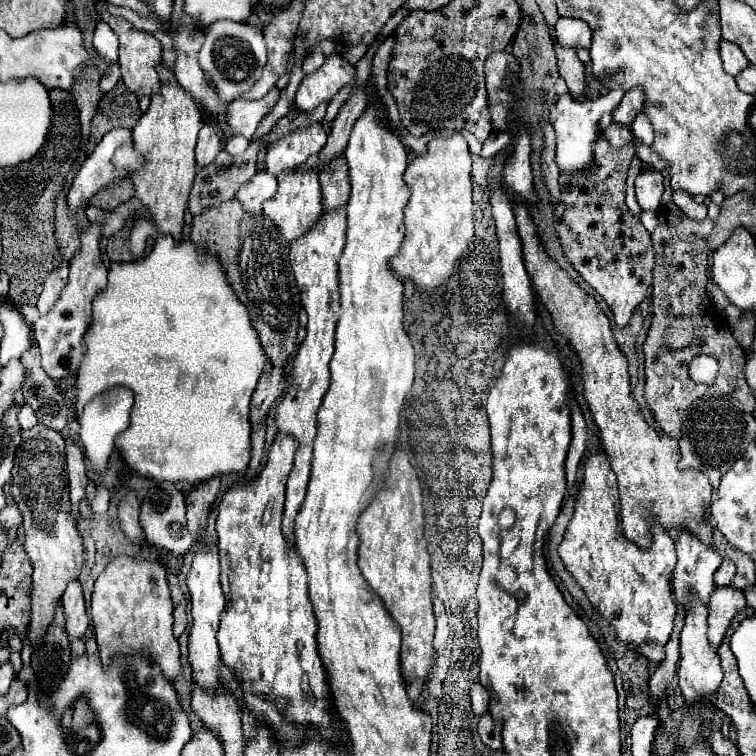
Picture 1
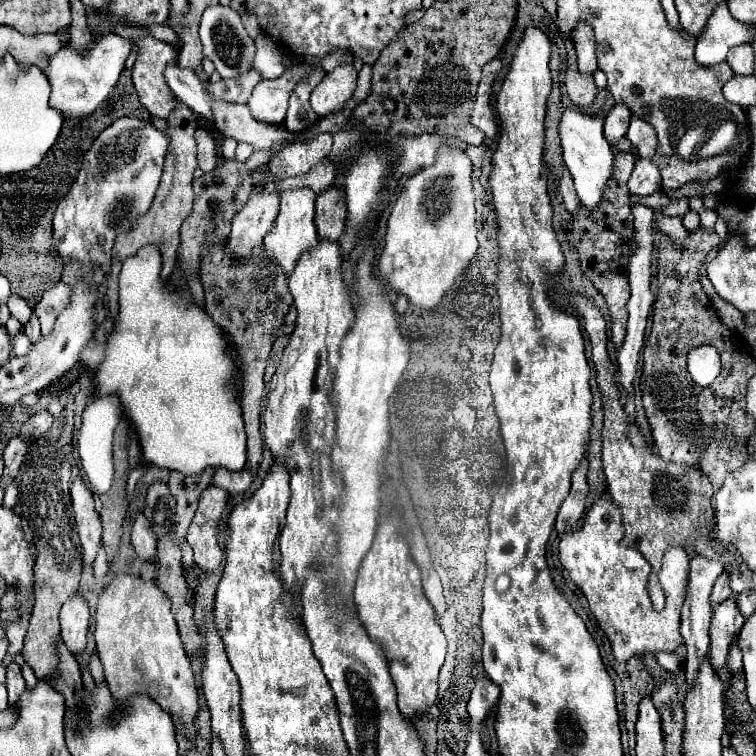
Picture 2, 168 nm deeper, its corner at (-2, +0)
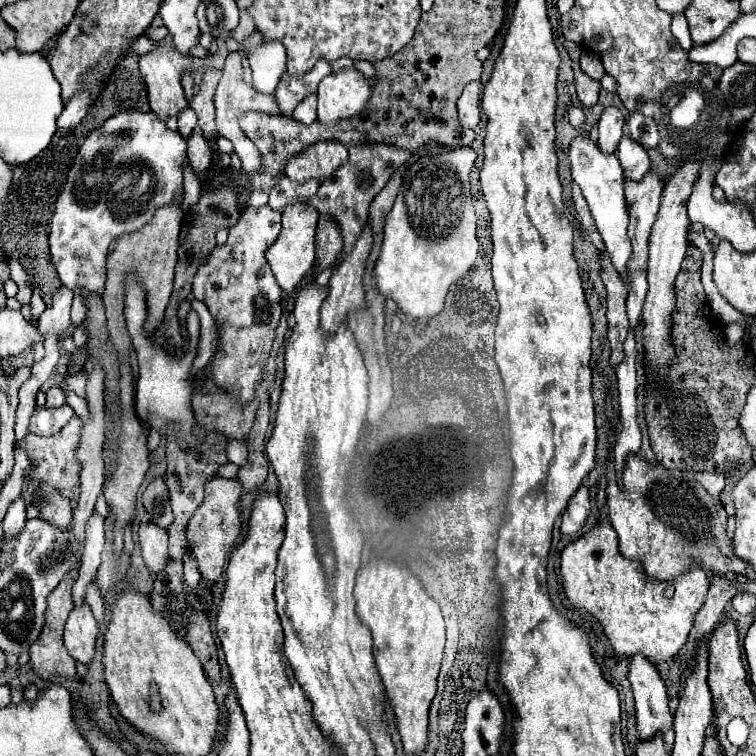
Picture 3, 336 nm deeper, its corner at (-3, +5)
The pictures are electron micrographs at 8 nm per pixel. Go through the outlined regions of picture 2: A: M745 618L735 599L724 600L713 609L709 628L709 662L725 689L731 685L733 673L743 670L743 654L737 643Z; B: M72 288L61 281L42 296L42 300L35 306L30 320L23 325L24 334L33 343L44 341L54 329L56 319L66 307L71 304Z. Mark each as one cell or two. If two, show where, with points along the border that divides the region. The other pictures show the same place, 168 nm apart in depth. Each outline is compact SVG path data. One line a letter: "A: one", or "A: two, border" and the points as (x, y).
A: two, border (735, 639), (730, 644), (727, 658), (727, 666), (732, 673)
B: two, border (34, 310), (40, 324), (39, 340)

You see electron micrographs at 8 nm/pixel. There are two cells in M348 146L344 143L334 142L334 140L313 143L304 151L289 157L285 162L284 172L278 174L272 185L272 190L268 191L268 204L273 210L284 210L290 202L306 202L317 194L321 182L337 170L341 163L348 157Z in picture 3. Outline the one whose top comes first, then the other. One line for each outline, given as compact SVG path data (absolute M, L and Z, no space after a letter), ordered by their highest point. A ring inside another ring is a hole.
M334 140L313 143L304 151L289 157L284 173L292 182L303 183L310 179L322 182L337 170L348 157L348 146Z
M284 172L278 174L272 185L272 190L268 191L268 204L273 210L284 210L290 202L306 202L317 194L321 186L318 179L310 179L303 183L292 182Z

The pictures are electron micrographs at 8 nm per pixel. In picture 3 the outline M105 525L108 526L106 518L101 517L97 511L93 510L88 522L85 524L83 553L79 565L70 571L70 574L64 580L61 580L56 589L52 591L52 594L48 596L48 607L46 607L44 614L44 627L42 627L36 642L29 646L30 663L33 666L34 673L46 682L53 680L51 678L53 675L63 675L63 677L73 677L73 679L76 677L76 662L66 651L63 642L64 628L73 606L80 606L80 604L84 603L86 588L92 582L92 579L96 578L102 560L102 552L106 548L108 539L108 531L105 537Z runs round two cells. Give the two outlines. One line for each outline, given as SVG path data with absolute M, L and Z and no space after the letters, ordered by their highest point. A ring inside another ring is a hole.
M93 510L91 516L88 518L88 522L85 524L83 553L78 565L79 575L77 576L77 580L75 580L72 589L72 599L76 606L80 606L80 604L84 603L86 588L92 582L92 579L96 578L96 573L100 567L102 552L104 552L104 548L106 548L106 542L108 539L108 531L107 536L105 537L105 525L108 526L106 518L101 517L97 511Z
M79 566L70 571L70 574L64 580L61 580L56 589L52 591L52 594L48 596L48 607L46 607L44 614L44 627L42 627L36 642L33 642L28 649L34 673L46 682L53 680L51 678L53 675L63 675L63 677L73 677L73 679L76 677L76 662L66 651L63 634L68 615L72 611L73 606L75 606L72 599L72 589L78 575Z

